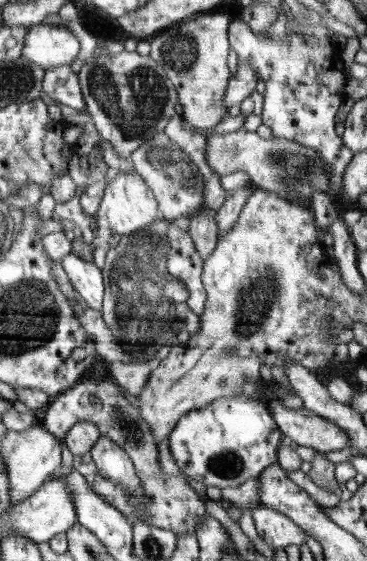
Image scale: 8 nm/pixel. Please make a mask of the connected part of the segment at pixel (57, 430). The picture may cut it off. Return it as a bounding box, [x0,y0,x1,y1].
[41,373,168,480]

